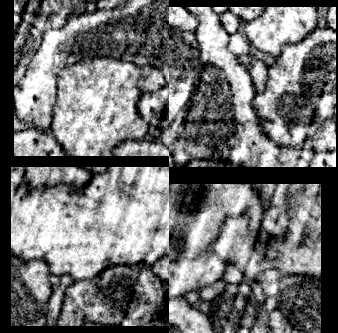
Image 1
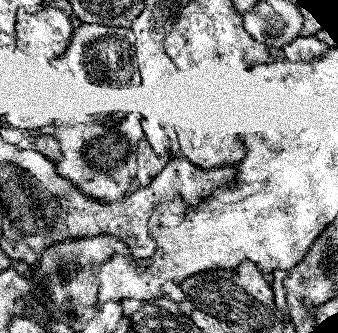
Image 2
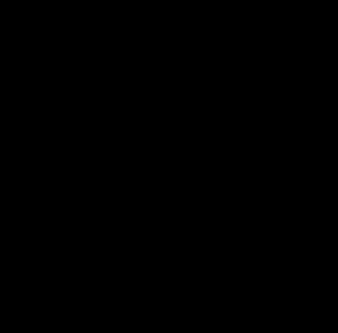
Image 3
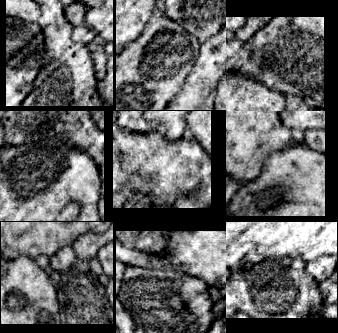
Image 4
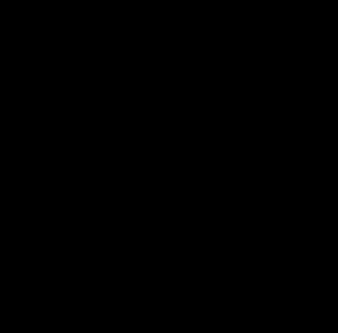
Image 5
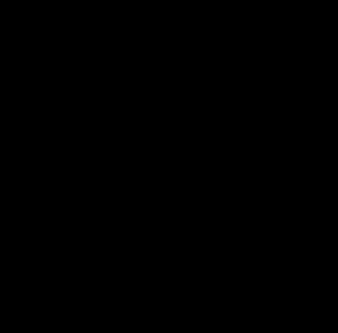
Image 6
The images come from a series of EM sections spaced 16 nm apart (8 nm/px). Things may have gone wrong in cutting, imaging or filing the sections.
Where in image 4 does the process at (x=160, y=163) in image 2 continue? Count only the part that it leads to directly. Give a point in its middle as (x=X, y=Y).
(x=130, y=118)

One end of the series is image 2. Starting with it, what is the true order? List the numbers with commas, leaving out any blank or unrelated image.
2, 1, 4

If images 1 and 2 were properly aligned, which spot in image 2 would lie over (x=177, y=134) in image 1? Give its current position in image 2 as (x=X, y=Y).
(x=12, y=236)

